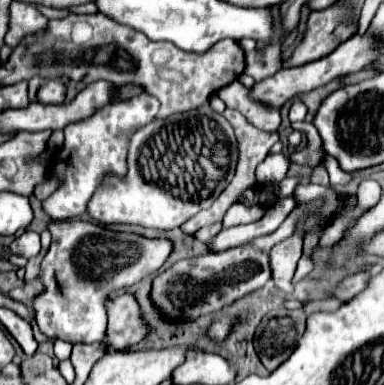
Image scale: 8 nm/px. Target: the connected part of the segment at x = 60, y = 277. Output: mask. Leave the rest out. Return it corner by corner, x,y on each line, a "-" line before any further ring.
51,220
47,230
51,232
53,242
43,258
39,276
47,292
33,300
35,322
47,338
59,338
71,344
103,342
107,330
105,300
115,288
129,288
157,272
173,252
173,242
167,238
143,238
139,234
113,232
95,222

